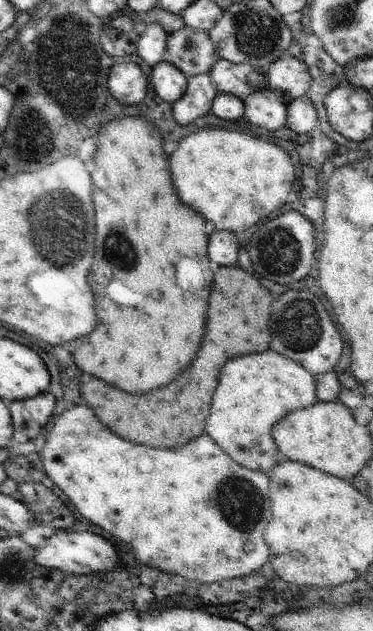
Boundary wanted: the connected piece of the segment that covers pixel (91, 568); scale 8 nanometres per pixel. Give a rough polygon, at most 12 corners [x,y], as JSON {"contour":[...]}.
{"contour":[[72,529],[35,547],[41,566],[79,576],[119,564],[115,545]]}

